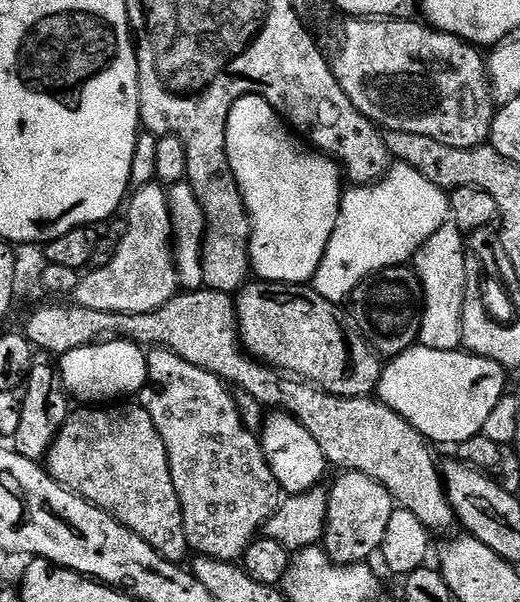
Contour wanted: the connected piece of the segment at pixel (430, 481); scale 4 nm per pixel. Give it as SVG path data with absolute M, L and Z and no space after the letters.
M205 286L196 292L179 291L177 296L172 297L164 306L152 310L148 314L132 314L131 312L105 312L104 310L88 310L84 306L73 302L46 302L43 308L38 308L26 320L24 334L30 339L38 352L49 352L55 358L61 358L68 354L68 350L80 350L80 346L89 344L101 344L107 340L130 340L134 344L140 344L147 349L167 348L170 352L186 362L192 362L192 366L200 366L200 370L208 370L216 374L227 385L235 389L247 391L256 398L256 402L270 410L281 410L294 416L320 442L320 450L324 450L327 461L335 464L335 469L348 472L368 474L368 478L376 478L392 494L395 505L404 510L412 510L420 522L431 530L437 528L455 527L454 511L446 497L446 486L442 482L439 461L434 461L430 453L431 445L425 436L422 436L410 425L396 410L392 410L387 404L383 404L377 398L369 396L357 396L356 398L344 398L343 396L330 396L314 384L307 384L305 380L299 380L287 373L279 372L277 368L263 364L262 361L251 356L242 346L242 338L238 334L238 309L236 300L229 292L217 292Z

